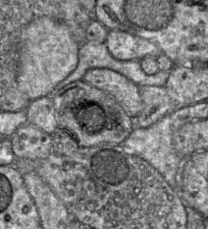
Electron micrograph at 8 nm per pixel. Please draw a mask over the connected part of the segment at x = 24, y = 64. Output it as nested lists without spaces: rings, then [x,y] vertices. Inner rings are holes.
[[[47,16],[34,19],[23,28],[20,36],[16,76],[18,88],[30,100],[49,96],[58,83],[77,67],[79,48],[80,44],[64,23]]]

